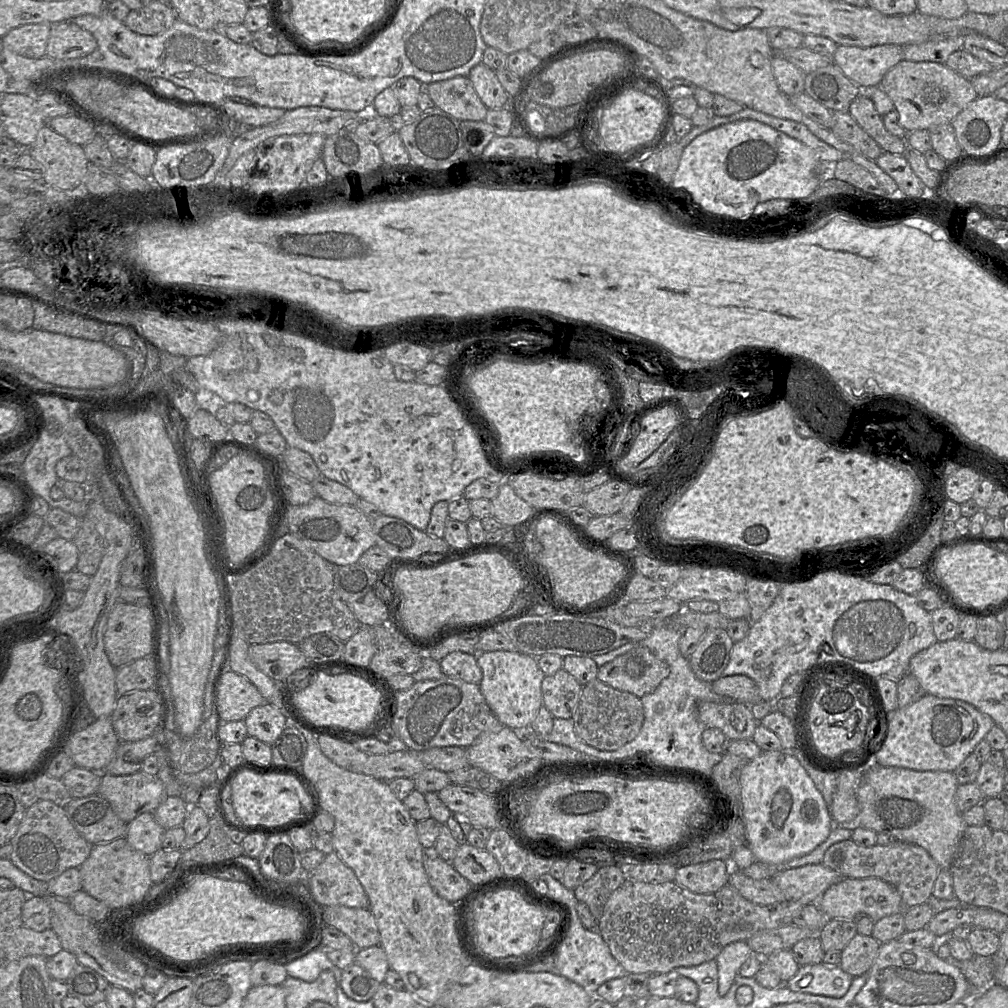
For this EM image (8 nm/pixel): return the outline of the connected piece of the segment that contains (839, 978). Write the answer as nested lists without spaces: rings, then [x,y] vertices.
[[[808,964],[800,966],[797,973],[783,984],[794,992],[840,998],[849,990],[853,978],[840,966]]]

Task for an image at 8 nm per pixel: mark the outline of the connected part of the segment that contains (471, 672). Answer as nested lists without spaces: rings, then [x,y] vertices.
[[[452,652],[440,660],[443,674],[468,683],[480,684],[482,670],[477,662],[477,654]]]

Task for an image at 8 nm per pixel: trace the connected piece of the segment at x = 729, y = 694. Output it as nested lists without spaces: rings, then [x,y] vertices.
[[[742,674],[721,676],[719,679],[712,682],[712,690],[716,694],[724,697],[726,700],[734,700],[747,705],[751,705],[757,701],[763,701],[759,699],[759,688],[755,681],[752,678]]]

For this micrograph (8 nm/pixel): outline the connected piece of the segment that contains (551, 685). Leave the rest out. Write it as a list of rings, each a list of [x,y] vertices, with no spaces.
[[[565,669],[545,676],[541,689],[543,705],[554,718],[571,719],[576,709],[582,687]]]

